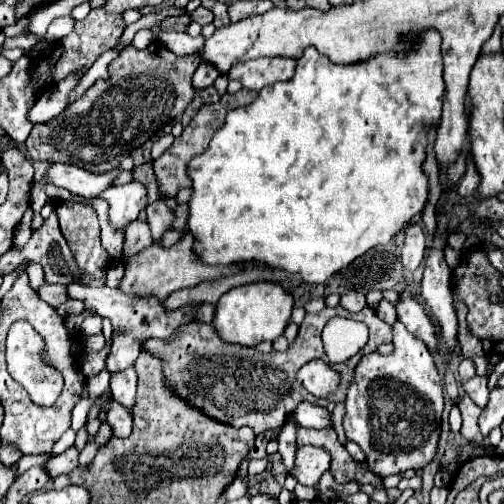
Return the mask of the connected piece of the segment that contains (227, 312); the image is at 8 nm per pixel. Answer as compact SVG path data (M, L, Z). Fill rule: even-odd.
M247 283L227 291L217 303L213 325L219 337L227 343L239 343L245 347L255 347L261 341L275 341L283 335L285 327L291 321L295 301L289 291L279 287L279 283Z

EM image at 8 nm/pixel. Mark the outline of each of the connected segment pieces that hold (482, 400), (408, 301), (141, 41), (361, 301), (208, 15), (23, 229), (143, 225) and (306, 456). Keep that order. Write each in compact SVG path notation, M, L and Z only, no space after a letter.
M483 375L483 379L473 377L467 383L463 383L463 391L479 405L485 407L489 401L489 375Z
M407 289L401 295L401 301L397 303L397 319L407 327L411 335L415 335L417 339L423 339L429 351L437 349L433 319L427 315L425 307L411 297L411 289Z
M139 30L139 33L135 35L133 46L137 49L145 49L153 42L155 42L155 37L149 30Z
M349 291L349 293L341 295L341 305L345 309L349 309L349 311L361 311L367 305L367 301L365 301L365 295L363 293Z
M197 7L193 13L191 13L191 21L199 23L199 25L209 25L213 23L213 13L205 7Z
M27 209L23 219L21 219L21 223L19 223L19 227L17 227L17 231L15 231L15 249L23 247L29 241L31 233L33 233L33 229L31 229L31 217L33 217L33 211Z
M137 219L125 231L123 251L129 257L129 255L135 255L135 253L147 249L149 245L151 245L151 229L149 229L149 223L147 223L147 219Z
M301 447L297 451L297 459L295 459L295 467L291 469L291 473L297 477L299 483L303 485L317 485L321 475L325 471L329 471L331 467L331 455L329 451L323 451L321 447Z

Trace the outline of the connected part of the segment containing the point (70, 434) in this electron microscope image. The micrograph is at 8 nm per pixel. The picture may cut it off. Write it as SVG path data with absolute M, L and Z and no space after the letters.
M67 429L67 431L61 435L61 439L53 445L51 453L53 453L53 455L59 455L59 453L63 453L67 447L71 447L73 443L75 443L75 431L73 431L73 429Z

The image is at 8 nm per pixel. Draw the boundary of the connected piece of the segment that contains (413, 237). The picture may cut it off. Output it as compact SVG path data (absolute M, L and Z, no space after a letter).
M413 225L407 229L401 259L403 259L403 267L411 267L411 271L415 271L425 259L425 235L419 225Z

